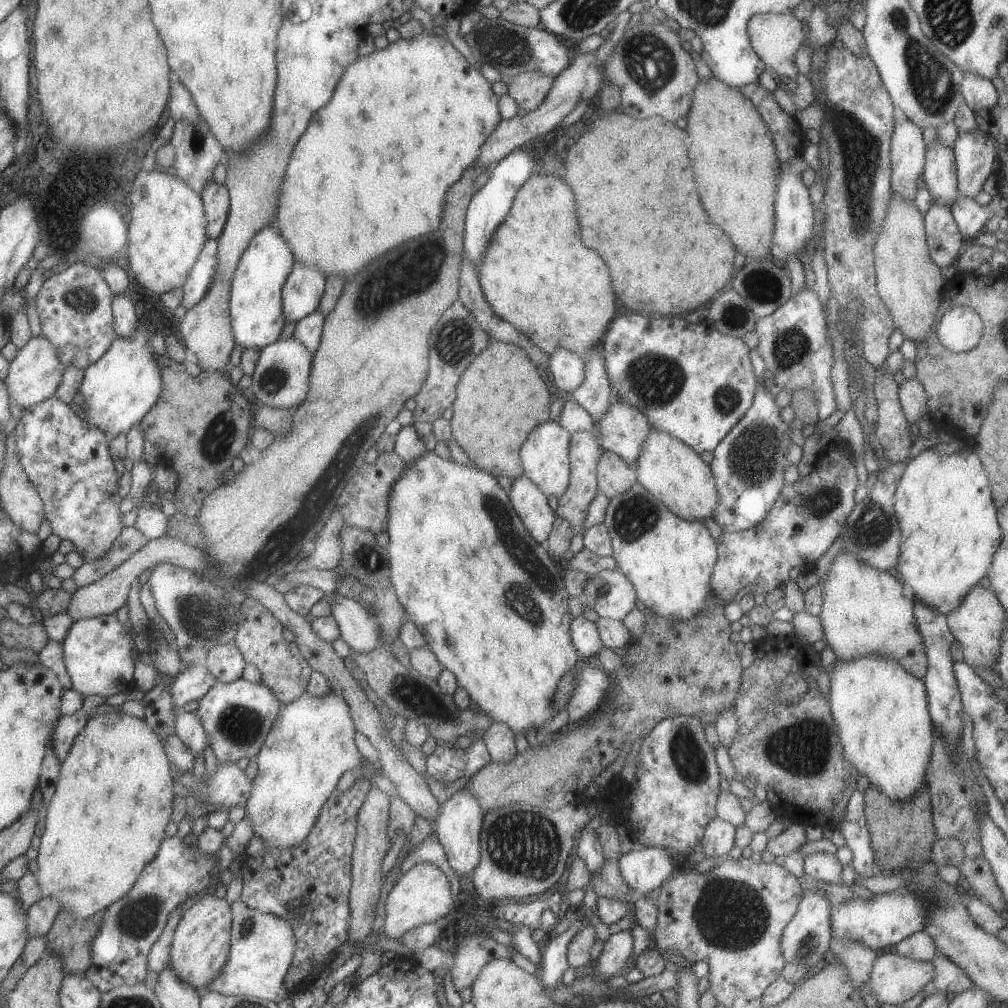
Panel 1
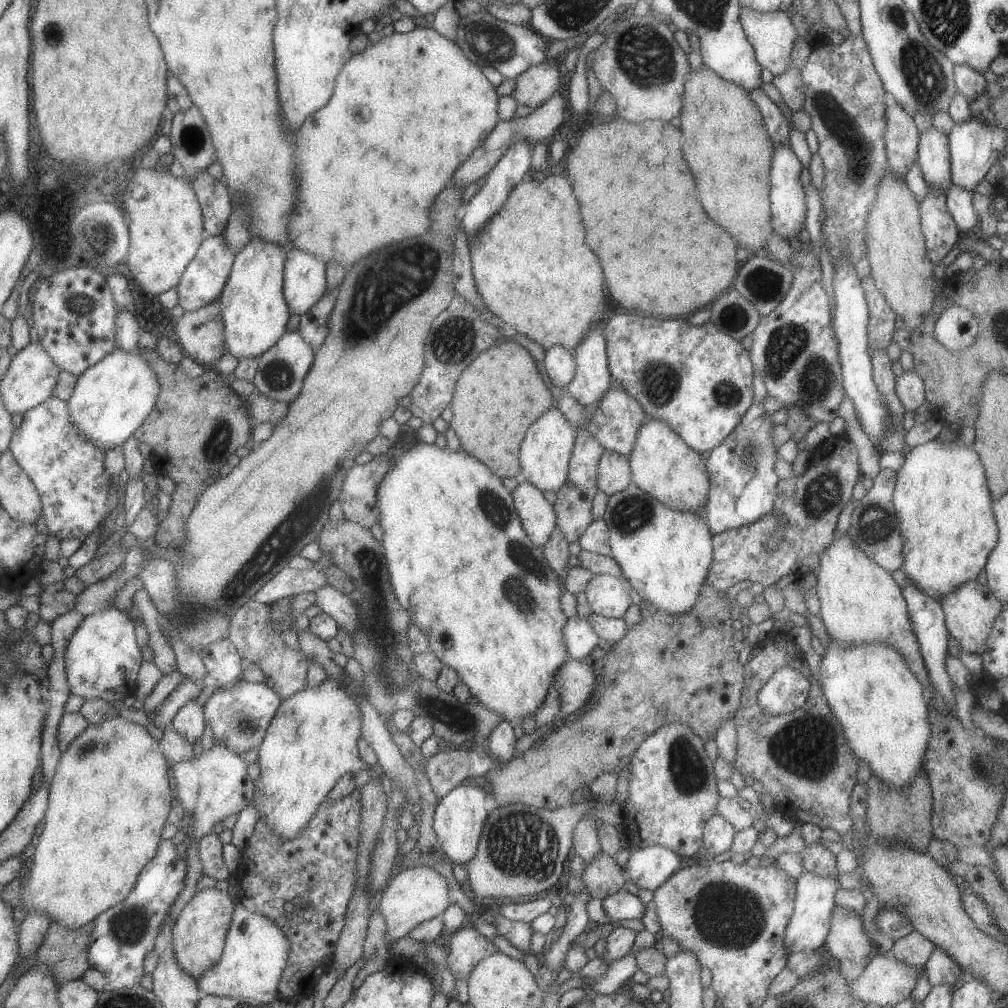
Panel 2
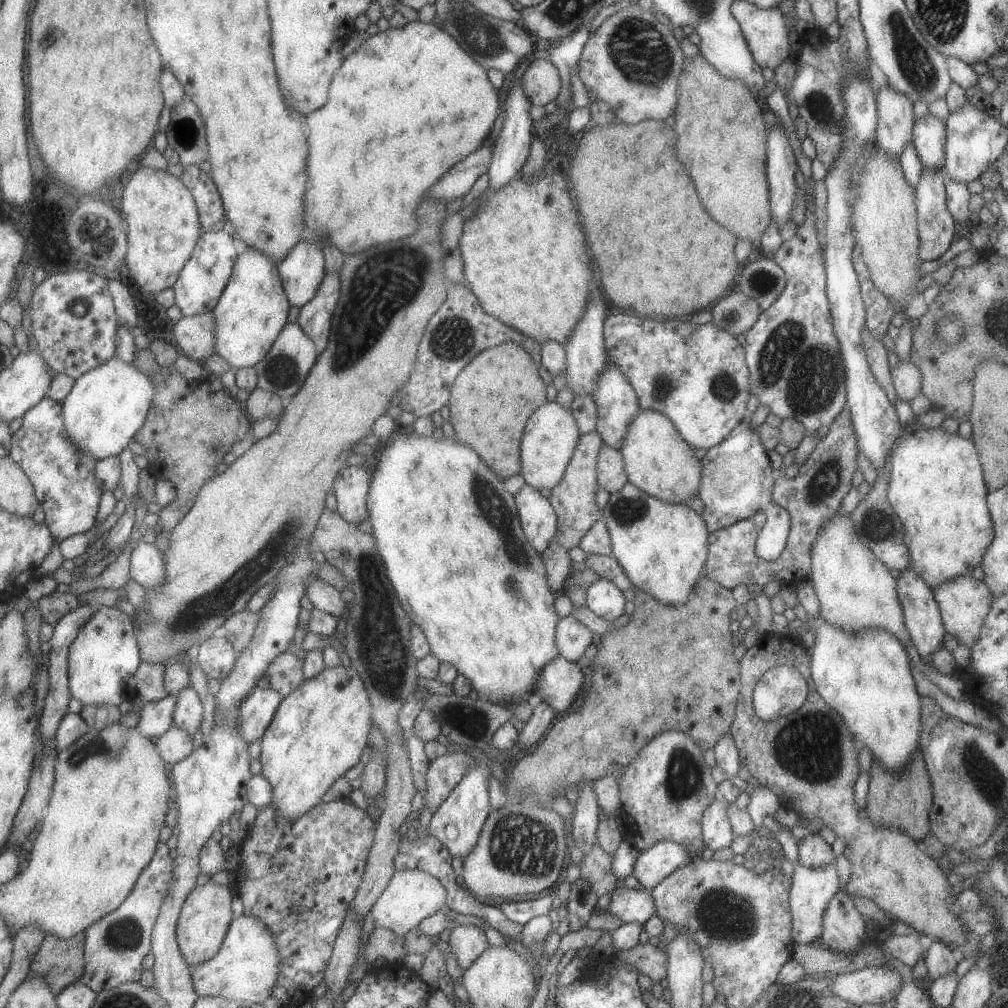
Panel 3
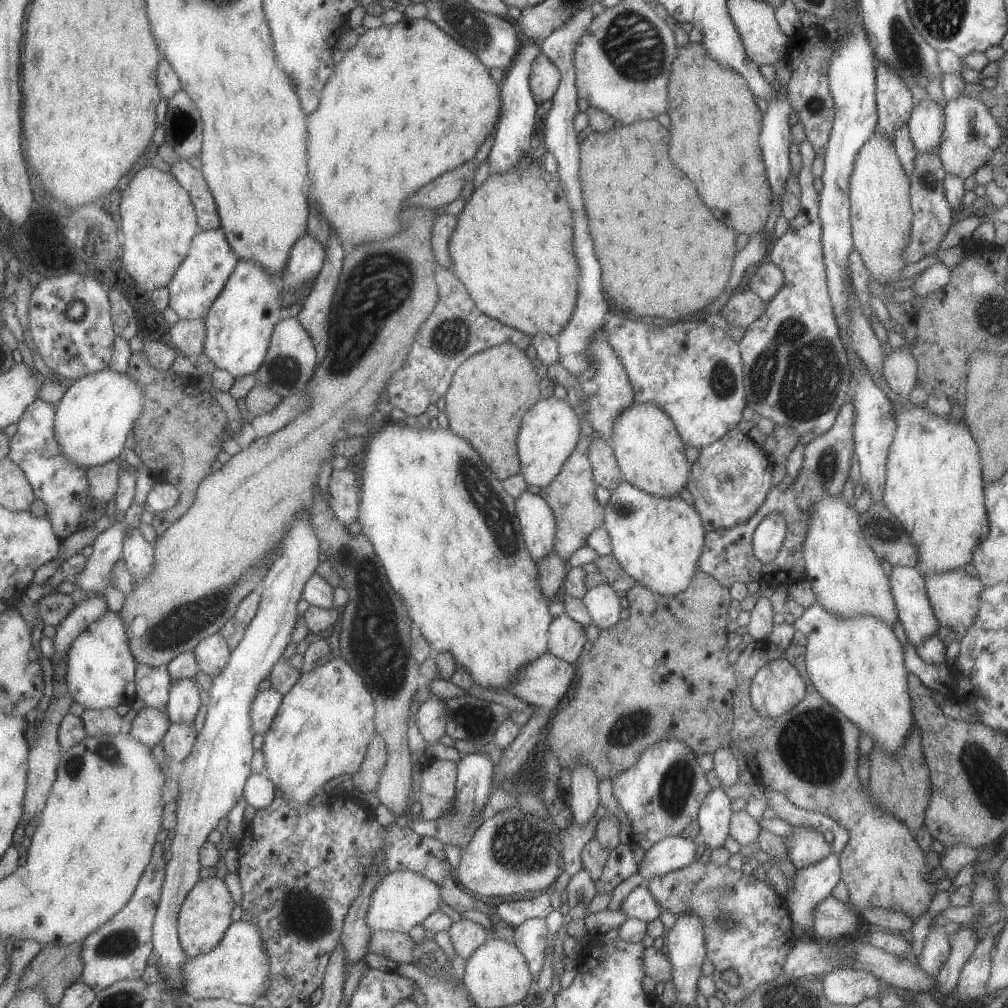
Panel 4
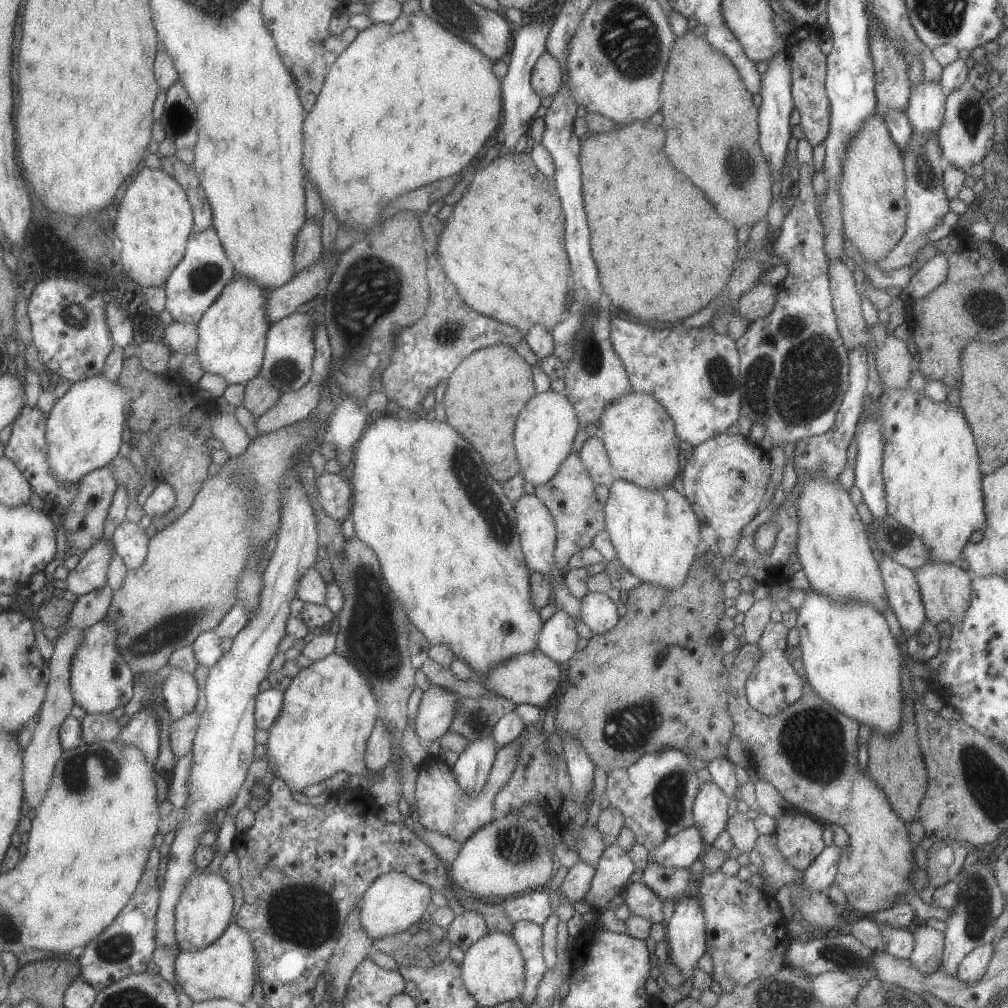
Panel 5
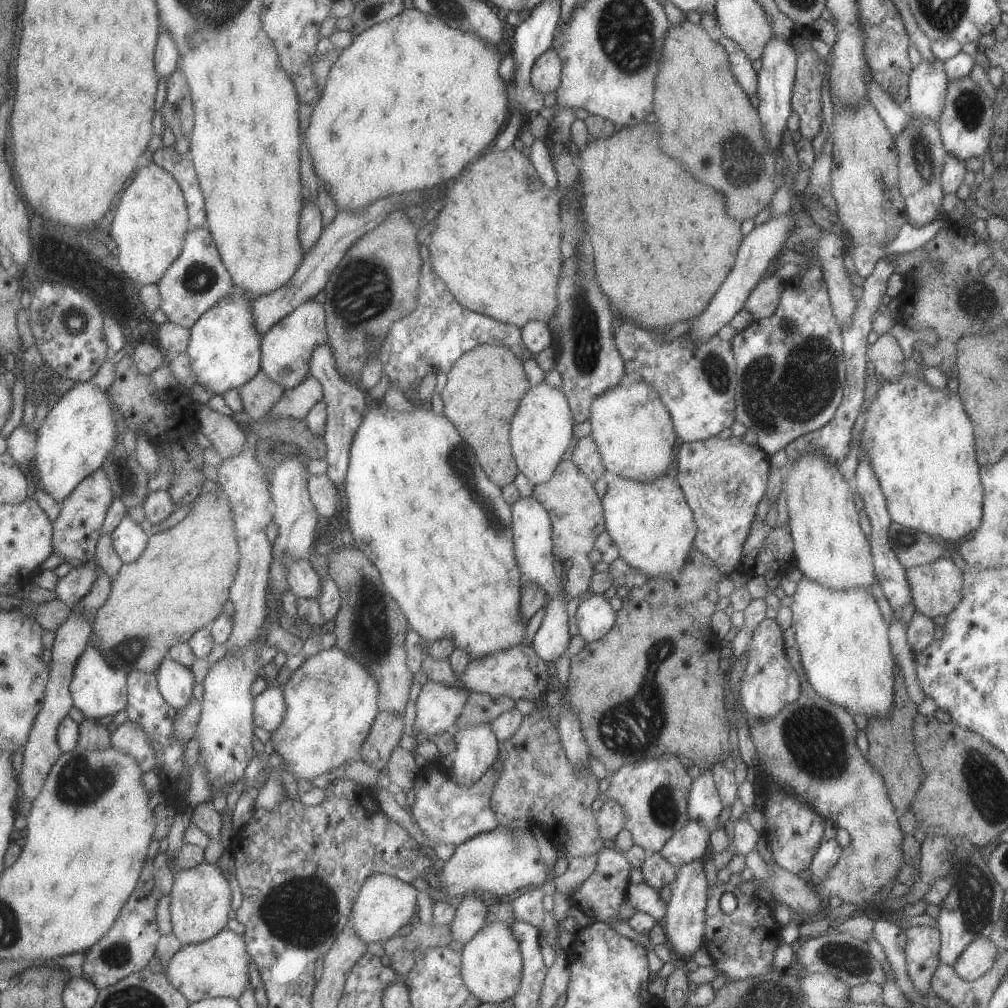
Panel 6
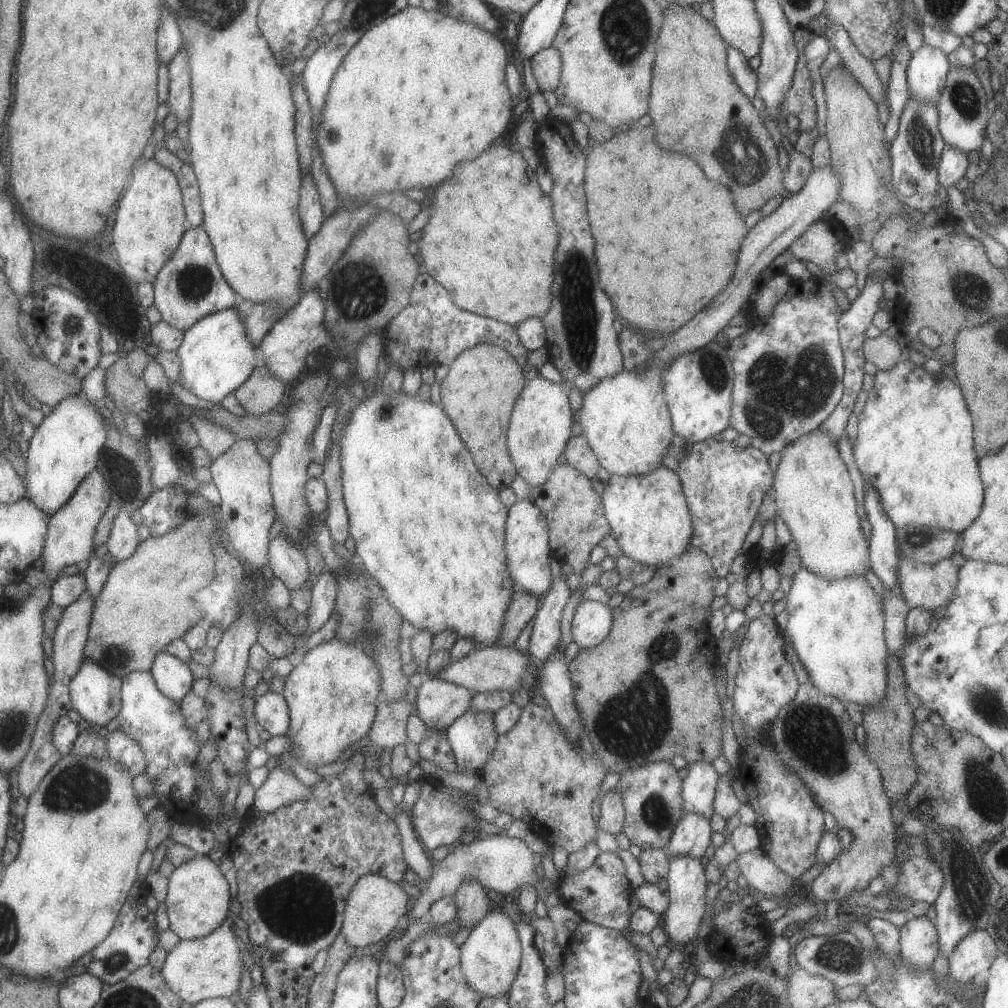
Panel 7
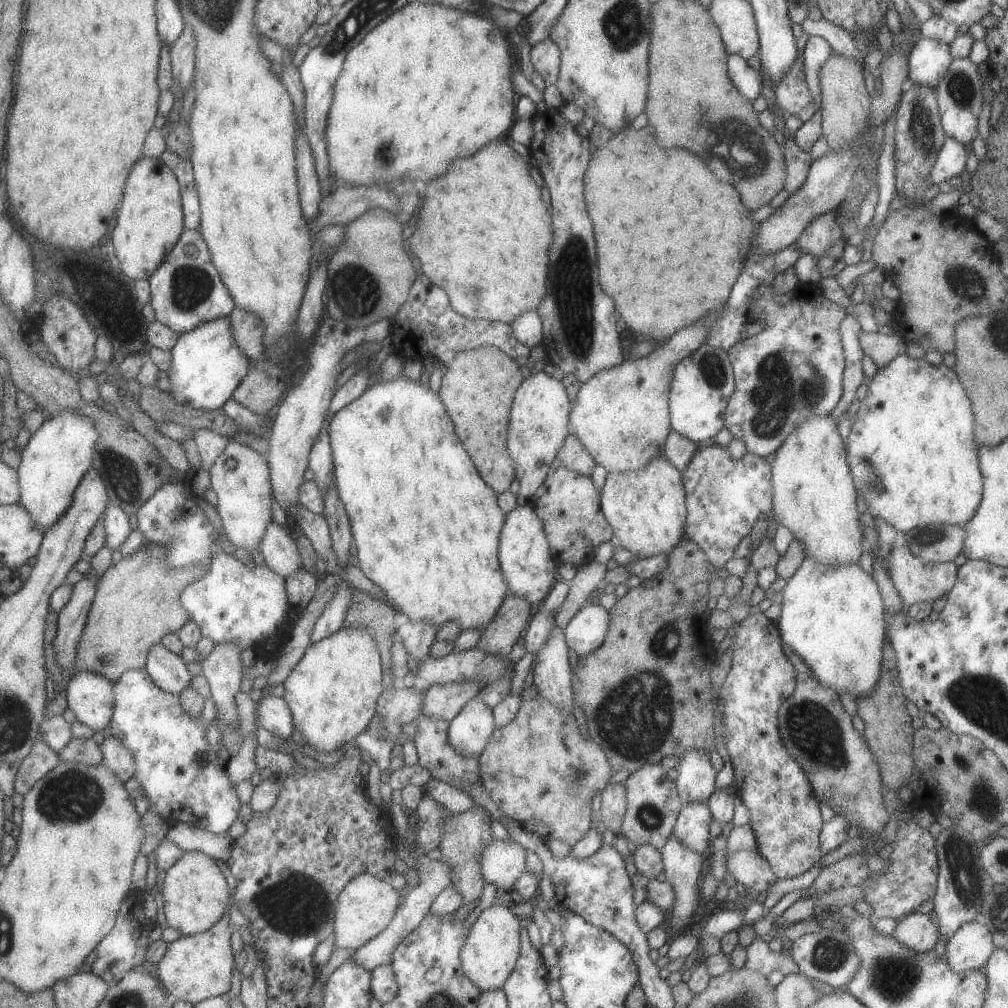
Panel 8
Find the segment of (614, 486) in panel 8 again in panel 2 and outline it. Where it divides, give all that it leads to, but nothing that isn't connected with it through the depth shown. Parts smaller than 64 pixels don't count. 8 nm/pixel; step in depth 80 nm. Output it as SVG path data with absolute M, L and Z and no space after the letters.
M630 482L622 491L612 494L607 499L600 524L606 526L608 530L610 557L619 565L626 584L630 589L635 590L641 599L653 603L668 615L682 615L697 602L712 561L712 533L705 520L695 513L684 513L667 508Z

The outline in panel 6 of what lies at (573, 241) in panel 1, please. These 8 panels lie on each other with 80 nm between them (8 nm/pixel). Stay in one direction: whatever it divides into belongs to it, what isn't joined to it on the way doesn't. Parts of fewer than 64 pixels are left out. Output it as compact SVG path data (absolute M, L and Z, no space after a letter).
M511 146L502 151L490 151L484 155L481 154L472 163L459 170L455 178L455 182L449 188L442 187L439 192L439 195L444 199L445 205L441 207L433 220L434 230L431 233L432 240L428 247L432 271L435 271L435 274L447 285L452 297L463 308L494 318L496 321L505 323L506 325L519 327L520 329L529 321L539 321L549 324L549 320L553 318L554 310L557 306L557 283L562 267L560 206L556 191L545 187L539 181L539 177L537 177L537 173L535 173L535 169L533 169L533 165L531 165L529 159L521 151L517 151Z

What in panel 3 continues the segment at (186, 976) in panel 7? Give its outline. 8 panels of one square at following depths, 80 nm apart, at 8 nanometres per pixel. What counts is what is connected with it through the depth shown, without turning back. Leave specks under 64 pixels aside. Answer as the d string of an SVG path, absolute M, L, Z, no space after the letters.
M237 916L231 920L219 950L200 965L189 966L192 985L199 997L221 997L259 1004L271 995L277 972L279 954L273 934L259 918Z

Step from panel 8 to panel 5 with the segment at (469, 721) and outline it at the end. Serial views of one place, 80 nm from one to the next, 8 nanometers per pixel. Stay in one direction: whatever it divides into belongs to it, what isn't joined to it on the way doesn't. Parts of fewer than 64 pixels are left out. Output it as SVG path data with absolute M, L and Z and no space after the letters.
M477 738L467 740L463 752L457 754L451 772L465 794L479 794L479 790L485 786L497 749L497 745L487 738Z

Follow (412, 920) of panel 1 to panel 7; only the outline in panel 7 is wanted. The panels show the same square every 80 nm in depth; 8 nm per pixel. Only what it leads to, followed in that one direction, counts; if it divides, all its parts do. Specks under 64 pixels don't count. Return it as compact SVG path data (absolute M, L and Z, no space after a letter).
M365 874L355 882L355 886L349 890L349 895L345 898L343 921L339 932L343 934L347 944L353 947L365 947L386 941L404 919L410 902L410 896L405 894L399 884L379 874Z

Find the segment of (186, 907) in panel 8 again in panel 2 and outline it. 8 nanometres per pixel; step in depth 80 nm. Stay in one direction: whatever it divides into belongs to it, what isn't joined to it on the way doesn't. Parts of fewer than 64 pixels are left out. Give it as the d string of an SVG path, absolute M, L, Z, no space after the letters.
M216 887L196 891L182 908L171 929L173 954L179 966L189 976L198 979L203 971L211 968L220 959L233 909L234 904L227 892Z

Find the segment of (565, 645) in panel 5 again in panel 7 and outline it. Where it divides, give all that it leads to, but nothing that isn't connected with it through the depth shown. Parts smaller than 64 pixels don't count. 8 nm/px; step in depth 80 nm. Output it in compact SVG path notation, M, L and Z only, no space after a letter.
M556 559L550 560L550 572L552 582L549 591L543 595L543 600L539 610L533 616L533 630L529 638L529 649L527 654L532 659L541 663L549 654L559 647L561 632L559 630L559 616L563 612L563 606L567 604L571 596L569 586L561 575L562 564Z

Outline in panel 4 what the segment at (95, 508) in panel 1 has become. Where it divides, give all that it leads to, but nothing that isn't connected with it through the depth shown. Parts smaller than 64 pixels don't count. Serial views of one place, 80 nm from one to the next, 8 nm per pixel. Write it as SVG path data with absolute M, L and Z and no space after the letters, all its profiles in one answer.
M39 399L31 402L17 420L17 430L9 439L7 458L23 472L33 496L45 505L45 516L53 528L53 533L57 539L63 541L85 526L83 512L89 510L91 500L87 498L85 468L81 470L79 466L63 462L63 456L59 454L59 446L53 438L53 416L55 405Z

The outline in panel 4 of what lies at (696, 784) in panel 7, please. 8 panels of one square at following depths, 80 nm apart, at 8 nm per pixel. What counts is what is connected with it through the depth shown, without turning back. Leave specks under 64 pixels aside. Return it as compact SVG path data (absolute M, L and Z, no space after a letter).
M722 787L711 788L697 810L698 841L705 844L707 851L723 847L732 814L729 804Z

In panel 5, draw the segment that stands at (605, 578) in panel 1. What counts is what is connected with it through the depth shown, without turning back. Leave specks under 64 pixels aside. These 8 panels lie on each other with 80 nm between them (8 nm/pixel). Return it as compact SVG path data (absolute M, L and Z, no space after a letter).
M587 592L580 600L581 622L592 634L605 634L617 623L616 602L601 592Z

